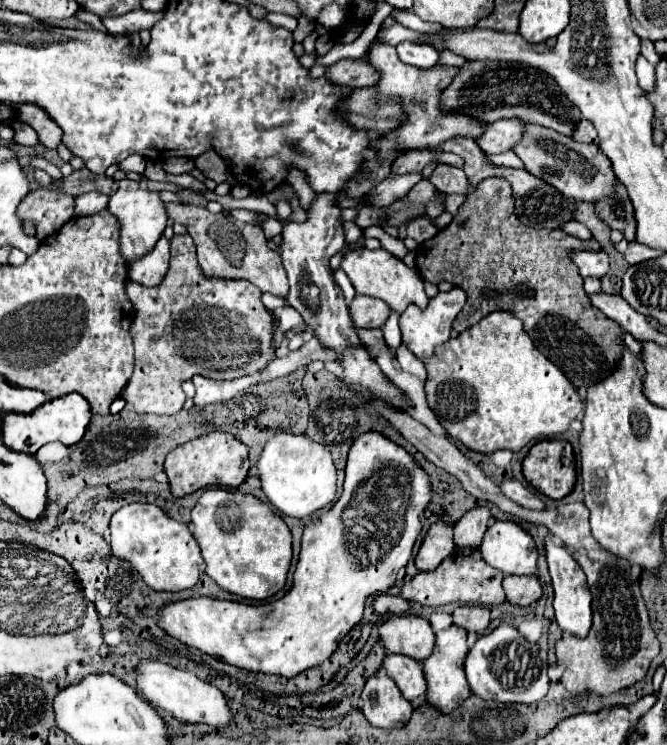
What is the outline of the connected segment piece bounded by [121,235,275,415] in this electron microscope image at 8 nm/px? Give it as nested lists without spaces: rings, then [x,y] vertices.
[[[175,235],[171,239],[171,267],[159,287],[149,289],[129,281],[127,295],[135,307],[135,319],[131,325],[131,337],[135,343],[135,371],[121,397],[131,403],[137,413],[173,415],[181,411],[185,403],[181,383],[193,375],[203,375],[209,379],[237,379],[265,369],[275,357],[273,313],[261,303],[261,291],[243,279],[227,281],[219,277],[205,277],[197,263],[195,243],[189,235]]]

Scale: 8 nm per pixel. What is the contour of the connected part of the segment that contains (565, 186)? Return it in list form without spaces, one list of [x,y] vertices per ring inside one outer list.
[[[525,123],[523,137],[513,147],[513,153],[525,163],[525,169],[535,177],[547,181],[555,189],[559,189],[565,197],[575,201],[595,203],[601,197],[613,195],[615,189],[615,173],[611,161],[599,151],[597,145],[577,143],[571,137],[565,137],[553,129],[545,129],[543,125]]]

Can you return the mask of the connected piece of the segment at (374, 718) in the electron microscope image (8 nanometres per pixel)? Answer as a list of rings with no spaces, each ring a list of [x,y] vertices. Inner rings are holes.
[[[383,671],[367,679],[361,699],[361,711],[373,727],[397,729],[411,719],[411,703],[401,697],[401,691],[397,689],[395,681]]]

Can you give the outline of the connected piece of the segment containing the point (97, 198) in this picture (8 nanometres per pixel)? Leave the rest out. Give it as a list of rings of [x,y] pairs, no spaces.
[[[97,191],[85,193],[75,199],[75,215],[91,215],[105,209],[105,205],[107,205],[107,197],[103,193]]]

